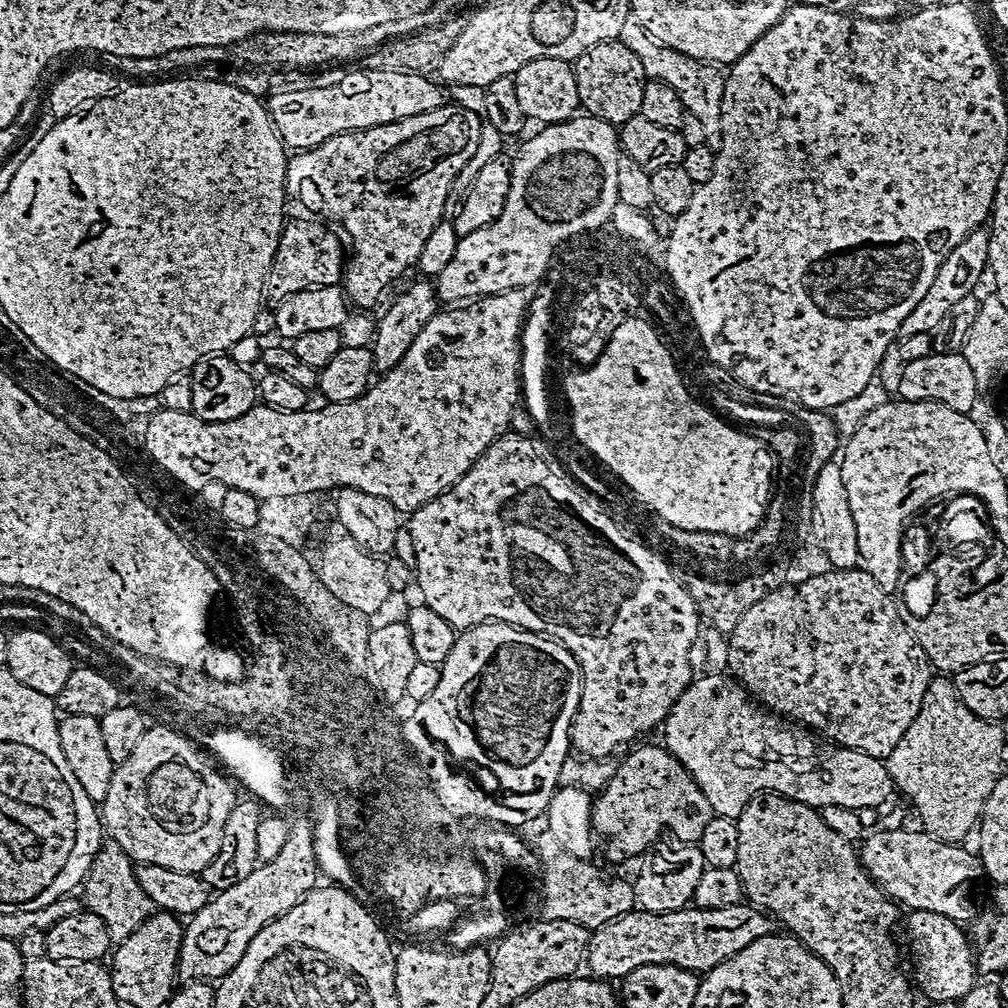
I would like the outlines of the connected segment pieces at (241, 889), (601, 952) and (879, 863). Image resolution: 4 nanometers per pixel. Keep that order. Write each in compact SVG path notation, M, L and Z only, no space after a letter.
M293 823L289 840L282 852L273 860L261 863L246 878L234 882L228 888L221 888L209 899L202 910L198 910L187 921L184 938L180 943L180 961L176 963L179 979L184 982L216 982L229 972L246 954L250 942L272 920L285 916L298 902L317 887L318 869L315 860L313 829L304 824Z
M747 902L734 906L726 906L722 910L706 910L695 906L687 906L679 910L670 910L669 913L650 913L633 910L606 922L591 933L586 955L586 968L589 968L593 977L605 982L619 981L630 970L638 970L638 966L647 964L673 964L697 974L708 972L718 966L726 958L738 954L738 950L746 950L750 942L758 942L758 938L773 935L773 917L762 908L755 907Z
M892 828L889 832L869 831L858 848L861 866L884 891L884 895L889 900L896 901L897 905L904 907L905 904L905 909L908 910L933 912L957 922L965 922L964 920L970 919L975 914L976 903L980 900L980 891L983 890L984 884L986 885L984 867L979 855L973 849L971 852L970 849L964 848L968 846L963 843L951 844L940 840L937 836L931 836L929 832L915 831L911 832L908 828Z

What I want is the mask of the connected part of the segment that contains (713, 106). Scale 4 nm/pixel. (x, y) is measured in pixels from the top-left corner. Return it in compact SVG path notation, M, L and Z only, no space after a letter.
M635 22L622 26L619 41L638 56L638 62L642 62L642 70L648 80L660 80L676 91L678 98L684 103L685 113L698 118L698 122L702 122L702 127L706 130L706 140L712 140L712 144L716 144L716 136L722 136L722 94L725 73L719 67L694 60L681 52L663 48Z

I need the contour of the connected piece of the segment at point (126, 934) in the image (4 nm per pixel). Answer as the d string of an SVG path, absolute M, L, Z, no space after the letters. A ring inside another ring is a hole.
M115 842L105 843L96 853L92 868L82 885L83 892L82 898L87 911L98 914L98 918L106 922L106 930L114 942L130 938L130 934L134 934L134 930L138 930L138 926L142 926L154 912L151 898L146 894L146 890L142 890L136 877L134 861Z

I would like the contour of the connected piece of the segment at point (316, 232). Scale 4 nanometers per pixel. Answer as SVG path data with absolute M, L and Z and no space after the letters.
M308 220L285 223L274 250L274 258L270 262L270 270L264 279L263 299L267 303L269 300L269 305L281 304L283 300L290 298L290 294L298 294L298 290L341 283L346 267L344 248L340 245L339 238L327 228L329 225L324 224L311 224Z

